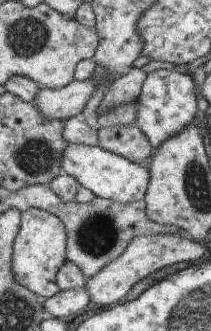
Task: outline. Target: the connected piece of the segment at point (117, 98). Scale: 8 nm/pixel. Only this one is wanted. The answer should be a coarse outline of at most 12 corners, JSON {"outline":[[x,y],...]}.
{"outline":[[130,68],[104,93],[97,115],[108,106],[139,97],[146,73]]}

